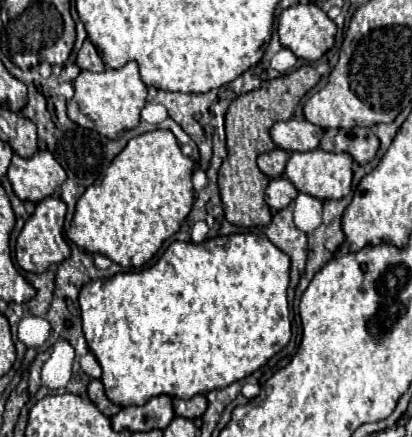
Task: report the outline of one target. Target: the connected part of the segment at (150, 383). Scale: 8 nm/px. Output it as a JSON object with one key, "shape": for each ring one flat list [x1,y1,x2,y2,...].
{"shape":[[236,233,228,237,214,237,206,239,204,243,180,243,174,241,164,255,148,269,136,271,136,273,118,273,114,277,86,283,80,291,80,313,82,313,82,325,84,325,84,337,88,343,88,349,94,353,102,367,102,383,106,389,106,395,112,403,120,407,130,405,144,405,148,399,156,395,170,395,180,399,190,399,194,395,204,395,214,389,228,387,234,381,240,381,260,369,270,357,274,357,286,343,290,341,290,313,288,313,288,301,286,301,286,289,288,289,288,271,290,271,290,257,282,253,276,245,272,245,266,237,254,235,254,233]]}

